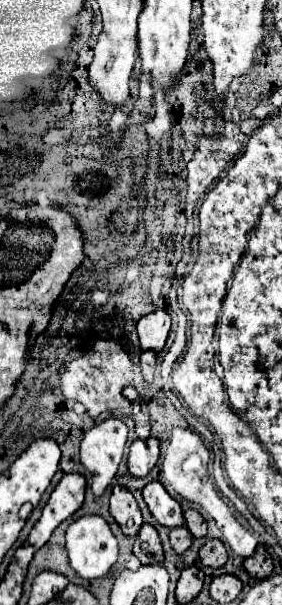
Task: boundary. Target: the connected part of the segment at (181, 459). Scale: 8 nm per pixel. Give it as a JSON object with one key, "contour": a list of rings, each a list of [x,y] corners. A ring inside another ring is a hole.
{"contour":[[[176,427],[172,429],[172,437],[170,437],[170,445],[168,445],[168,451],[166,451],[166,457],[162,461],[162,475],[164,479],[172,485],[172,489],[182,495],[184,499],[200,505],[214,521],[216,525],[220,527],[220,531],[224,533],[226,537],[226,543],[232,547],[232,551],[240,557],[248,557],[254,553],[258,541],[252,533],[248,533],[238,521],[236,517],[232,515],[230,507],[226,505],[226,501],[220,497],[220,493],[216,491],[214,487],[214,481],[208,473],[208,461],[210,461],[210,453],[204,445],[204,441],[198,437],[198,433],[190,431],[190,429],[184,429],[184,427]]]}

